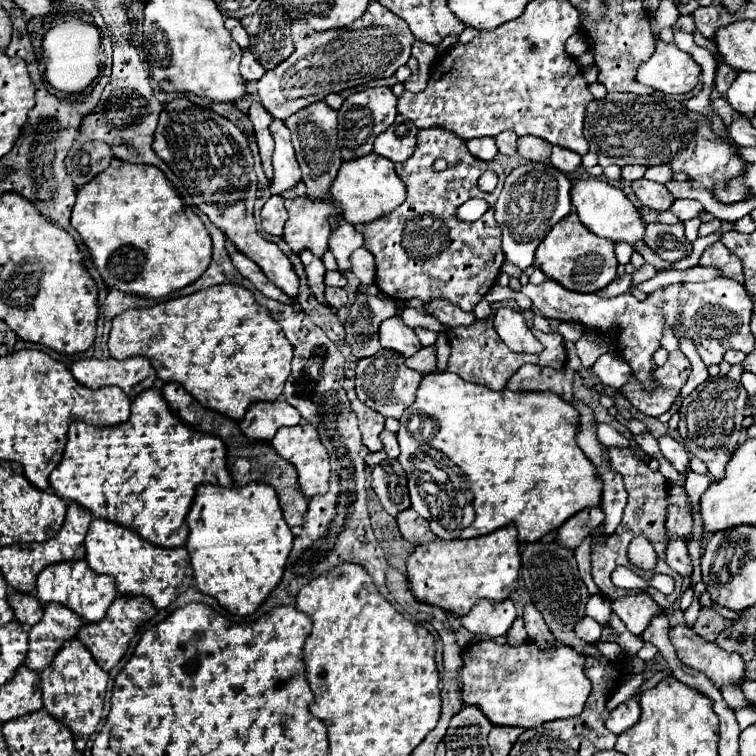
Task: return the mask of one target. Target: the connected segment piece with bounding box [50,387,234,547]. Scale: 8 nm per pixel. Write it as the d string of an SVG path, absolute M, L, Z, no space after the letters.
M152 387L132 401L132 415L126 423L114 427L92 427L88 423L72 423L68 443L60 465L50 473L50 487L64 501L76 501L86 507L92 517L102 517L124 527L136 529L146 541L160 547L182 547L188 537L186 515L196 495L196 485L212 483L232 487L232 475L226 467L226 445L212 437L188 429L164 401L158 387Z

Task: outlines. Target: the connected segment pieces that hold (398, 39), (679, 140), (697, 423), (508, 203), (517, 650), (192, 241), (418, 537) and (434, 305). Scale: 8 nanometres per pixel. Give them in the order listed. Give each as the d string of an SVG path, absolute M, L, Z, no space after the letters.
M370 1L366 15L348 27L314 31L306 21L292 21L292 37L296 51L284 65L266 71L258 81L260 103L276 119L286 119L288 115L300 111L312 101L322 101L328 93L340 93L344 89L354 89L368 83L370 79L392 77L398 67L406 65L412 55L414 37L404 19L396 17L380 5Z
M608 93L604 99L592 99L586 107L584 117L584 137L590 145L590 151L598 155L598 163L602 167L608 165L662 165L670 161L672 171L684 171L690 179L700 181L706 185L706 189L712 189L712 181L730 181L732 177L744 173L746 161L736 155L736 143L730 137L718 137L712 133L710 123L700 113L688 111L682 107L680 101L674 101L672 97L664 93L654 95L634 95L634 93Z
M724 375L708 377L692 395L682 401L680 407L680 437L684 447L702 459L716 481L724 477L724 469L730 461L730 455L738 447L738 439L742 433L742 411L746 407L748 395L746 393L724 393Z
M526 163L516 167L504 181L504 189L496 203L496 221L502 227L502 249L506 261L516 263L520 269L534 265L534 251L550 229L572 213L570 179L550 165Z
M478 641L462 651L462 661L458 671L462 705L478 707L498 727L530 729L548 721L576 717L590 695L590 681L584 677L586 657L566 645L540 649L532 641L520 647Z
M120 163L78 189L72 227L88 247L108 289L166 297L194 283L210 265L212 239L200 217L182 203L164 173L152 165Z
M412 507L406 509L404 513L398 513L396 519L398 519L402 537L410 541L412 545L420 545L420 543L428 543L436 539L436 535L428 527L428 521L424 521Z
M432 299L432 301L426 301L424 303L424 309L434 315L444 327L452 329L452 327L460 327L460 325L470 325L476 317L474 313L466 313L462 311L460 307L452 305L450 301L444 301L444 299Z

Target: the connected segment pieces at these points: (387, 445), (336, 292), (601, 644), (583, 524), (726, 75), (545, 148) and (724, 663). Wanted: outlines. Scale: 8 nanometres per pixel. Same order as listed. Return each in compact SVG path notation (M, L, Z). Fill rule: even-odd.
M384 429L382 433L380 433L380 439L382 439L382 443L384 443L384 451L388 453L388 457L398 457L400 455L400 447L398 447L398 441L396 441L396 435L392 433L392 431L388 431L388 429Z
M326 287L326 301L330 303L330 307L334 309L340 309L348 303L348 295L344 289L338 289L338 287Z
M598 641L594 647L596 647L604 657L612 657L612 659L618 659L618 657L624 653L618 643L610 643L610 641Z
M584 509L584 513L578 513L576 517L570 517L556 535L556 543L566 549L576 549L584 537L592 535L592 529L596 529L604 521L602 509Z
M720 63L718 69L716 69L716 81L714 81L718 93L720 93L720 95L726 95L728 87L734 83L734 79L736 79L736 71L734 71L730 65Z
M518 137L518 155L528 161L542 161L546 163L550 157L552 145L540 141L538 137Z
M686 625L670 627L668 637L676 649L678 659L684 665L702 671L708 679L716 683L716 687L742 681L744 661L738 653L728 653L716 643L704 641Z

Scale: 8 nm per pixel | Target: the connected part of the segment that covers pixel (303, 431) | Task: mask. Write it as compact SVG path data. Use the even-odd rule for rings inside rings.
M300 423L296 427L278 429L272 439L272 445L280 457L290 461L298 471L298 483L302 493L310 499L314 495L324 495L328 491L328 477L330 477L330 461L326 459L326 447L320 443L318 431L310 423Z

